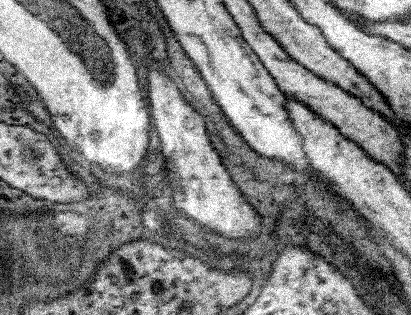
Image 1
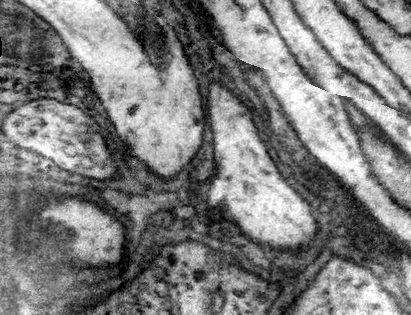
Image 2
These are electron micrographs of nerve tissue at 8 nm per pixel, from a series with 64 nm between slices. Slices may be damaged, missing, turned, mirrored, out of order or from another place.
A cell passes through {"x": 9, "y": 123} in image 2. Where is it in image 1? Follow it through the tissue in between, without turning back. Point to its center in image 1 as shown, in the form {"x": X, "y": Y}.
{"x": 27, "y": 161}

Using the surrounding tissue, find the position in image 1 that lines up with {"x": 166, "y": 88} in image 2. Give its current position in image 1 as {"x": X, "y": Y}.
{"x": 112, "y": 101}

